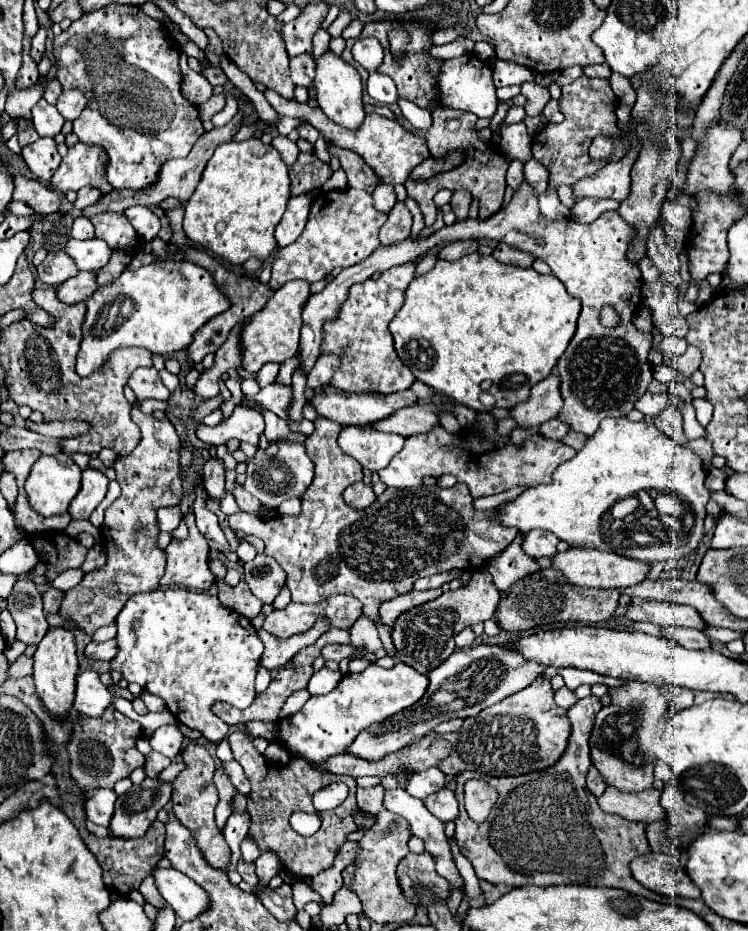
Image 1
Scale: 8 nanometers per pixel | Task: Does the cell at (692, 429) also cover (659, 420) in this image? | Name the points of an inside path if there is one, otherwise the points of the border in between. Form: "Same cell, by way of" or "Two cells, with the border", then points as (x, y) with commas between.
Two cells, with the border (679, 407), (682, 410), (683, 430), (685, 438), (687, 438), (687, 440)

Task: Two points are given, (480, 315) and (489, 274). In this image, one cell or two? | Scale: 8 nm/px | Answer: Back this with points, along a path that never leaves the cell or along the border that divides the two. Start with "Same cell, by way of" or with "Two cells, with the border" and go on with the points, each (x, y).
Same cell, by way of (483, 319), (485, 296)

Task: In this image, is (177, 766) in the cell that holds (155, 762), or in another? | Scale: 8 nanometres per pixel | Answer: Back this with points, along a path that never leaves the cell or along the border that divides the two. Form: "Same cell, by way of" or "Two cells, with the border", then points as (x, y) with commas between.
Two cells, with the border (157, 778), (157, 776), (162, 771), (164, 771), (166, 767), (169, 767), (173, 763)

